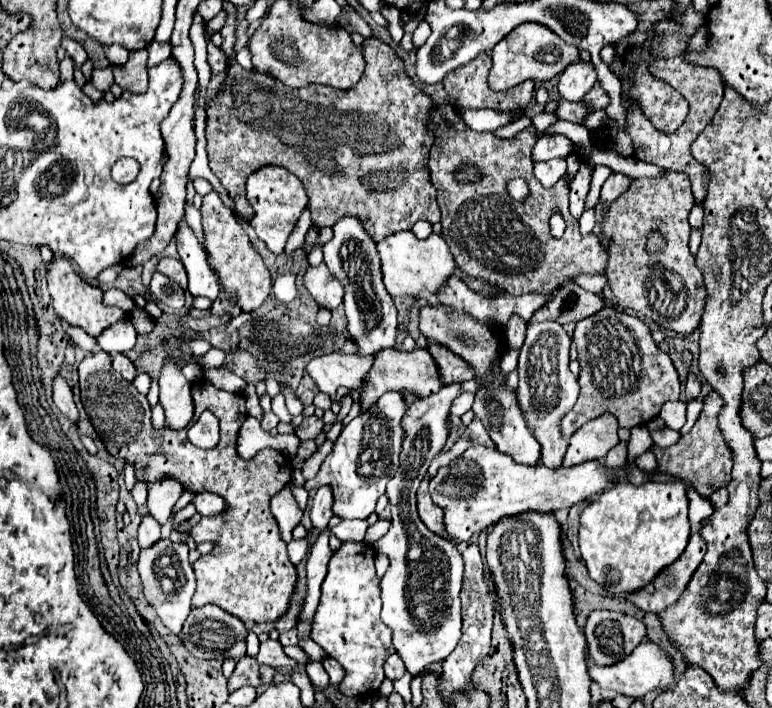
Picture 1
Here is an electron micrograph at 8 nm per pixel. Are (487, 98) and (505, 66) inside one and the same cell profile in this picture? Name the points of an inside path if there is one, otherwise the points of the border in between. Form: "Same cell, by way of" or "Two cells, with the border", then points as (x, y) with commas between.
Two cells, with the border (489, 53), (492, 58), (492, 66), (488, 73), (488, 83), (493, 90), (508, 90), (527, 80), (532, 80), (537, 84)

